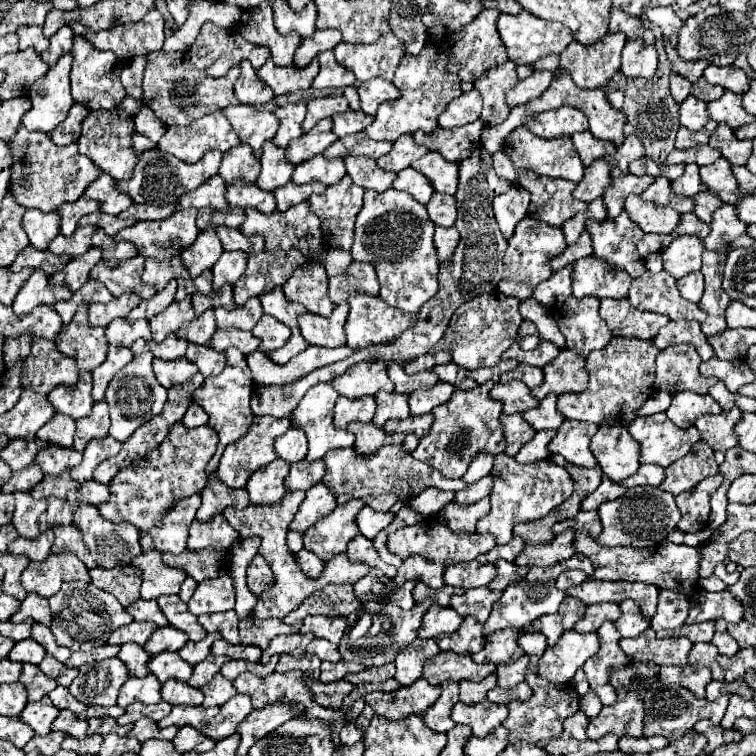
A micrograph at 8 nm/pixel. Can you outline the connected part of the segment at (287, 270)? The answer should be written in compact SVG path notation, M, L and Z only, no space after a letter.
M298 250L290 252L258 252L248 258L246 272L234 284L234 304L244 306L248 298L260 296L264 290L284 286L286 280L300 268L306 258Z

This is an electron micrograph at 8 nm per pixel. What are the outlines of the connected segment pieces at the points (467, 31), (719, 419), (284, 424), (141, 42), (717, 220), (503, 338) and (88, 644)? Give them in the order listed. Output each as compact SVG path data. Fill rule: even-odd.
M482 10L480 16L476 16L476 20L472 20L460 32L454 32L452 36L448 36L448 40L444 40L442 48L448 56L448 68L446 68L448 74L456 74L462 82L472 82L472 80L484 76L484 72L492 70L508 60L506 48L496 30L498 14L500 14L498 10Z
M732 408L720 414L704 414L694 422L694 426L698 428L702 440L710 444L712 450L726 452L738 444L734 426L740 418L742 418L742 412L738 408Z
M272 416L254 418L248 434L244 438L240 438L238 442L226 446L226 450L224 450L224 454L220 458L218 468L210 474L210 480L224 482L228 488L234 488L234 490L236 488L244 488L248 478L258 468L262 468L264 464L270 464L270 462L274 462L278 458L276 452L274 452L274 440L276 440L276 436L282 436L288 426L290 426L290 418L272 418Z
M150 10L140 22L120 24L100 32L84 28L80 22L72 22L70 28L76 36L84 36L84 40L96 46L96 50L112 50L118 60L130 60L134 56L160 50L166 38L164 18L158 10Z
M724 204L714 212L710 228L710 234L704 240L708 250L730 252L732 248L746 248L754 244L754 240L746 234L746 224L738 220L736 208L732 204Z
M482 294L468 302L464 302L452 316L448 330L440 338L440 344L430 352L450 352L452 360L466 370L476 370L482 366L494 366L500 362L502 352L512 344L516 332L522 324L522 316L518 312L520 300L504 294Z
M68 582L60 588L58 594L50 598L52 608L52 634L60 646L70 648L72 652L92 652L108 642L108 636L132 622L132 616L120 608L120 602L112 598L108 592L98 590L90 582Z

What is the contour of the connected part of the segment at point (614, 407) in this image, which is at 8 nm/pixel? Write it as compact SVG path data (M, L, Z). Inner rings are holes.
M614 336L606 348L592 352L586 358L588 368L588 388L578 394L560 394L558 396L558 410L566 420L582 420L582 422L594 422L594 424L630 424L636 416L642 404L650 398L654 392L654 362L660 354L660 348L652 340L636 340L636 338L622 338Z

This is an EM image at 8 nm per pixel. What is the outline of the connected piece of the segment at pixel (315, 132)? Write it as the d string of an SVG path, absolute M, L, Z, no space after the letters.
M320 120L310 132L302 134L298 140L292 140L292 144L286 148L286 160L298 166L316 154L322 154L334 140L338 140L338 136L332 132L332 120Z

